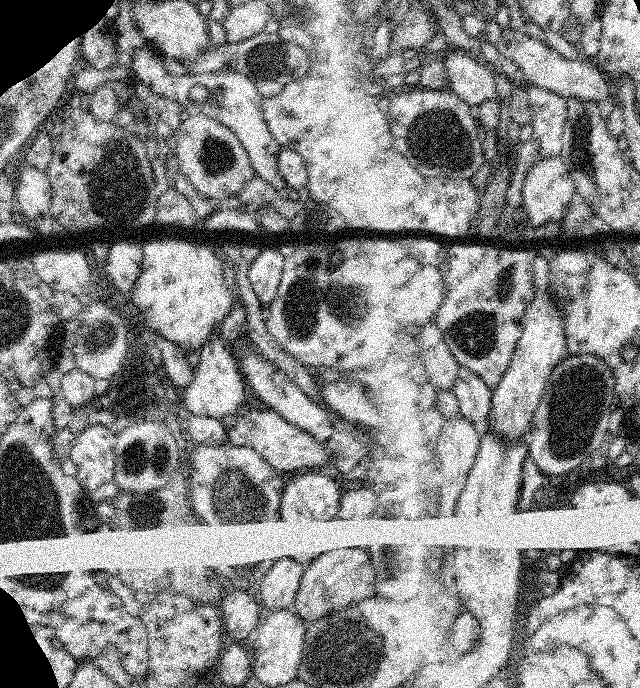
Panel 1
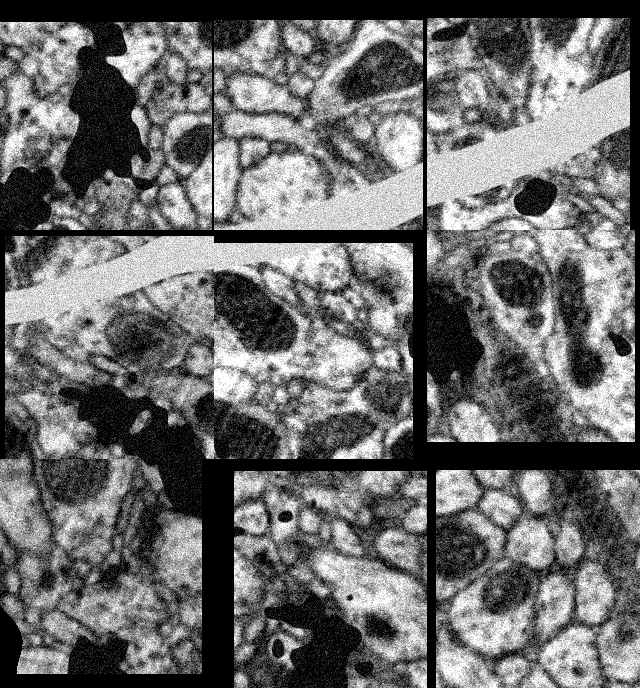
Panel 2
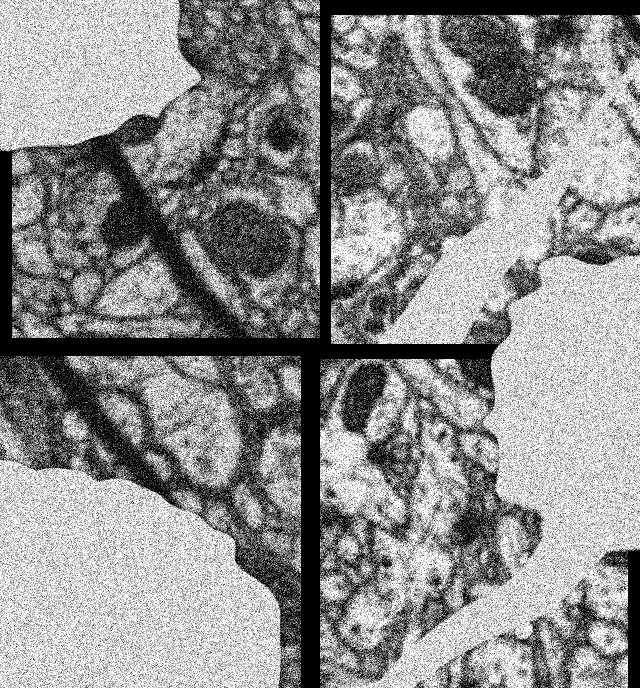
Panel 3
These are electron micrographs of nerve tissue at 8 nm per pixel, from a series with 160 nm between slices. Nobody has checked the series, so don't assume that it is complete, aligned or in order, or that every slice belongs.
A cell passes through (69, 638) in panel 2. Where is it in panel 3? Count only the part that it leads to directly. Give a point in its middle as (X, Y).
(491, 454)

